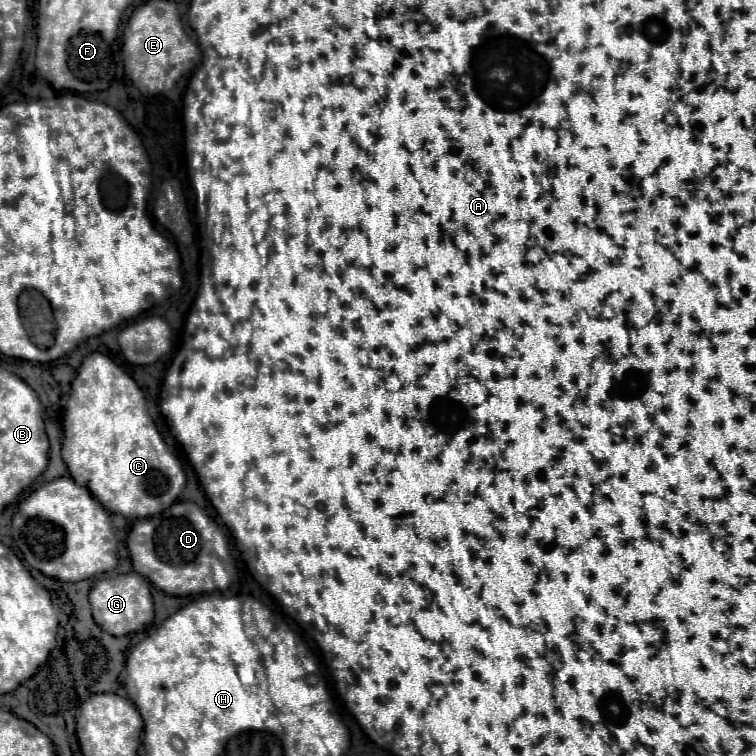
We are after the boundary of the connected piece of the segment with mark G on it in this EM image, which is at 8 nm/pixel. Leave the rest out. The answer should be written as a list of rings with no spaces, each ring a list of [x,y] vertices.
[[[134,571],[108,579],[98,579],[90,589],[90,605],[92,605],[94,621],[114,637],[134,633],[154,619],[150,583],[146,577],[140,577]]]

